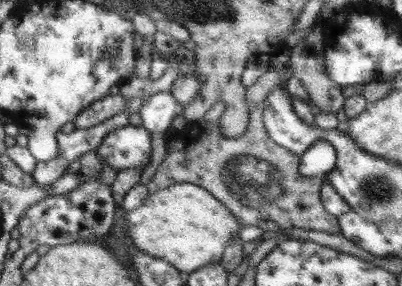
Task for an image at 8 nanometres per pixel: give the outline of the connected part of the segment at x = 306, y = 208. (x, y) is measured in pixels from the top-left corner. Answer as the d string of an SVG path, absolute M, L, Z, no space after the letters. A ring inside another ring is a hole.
M268 68L253 85L247 88L249 125L241 137L227 138L221 135L220 120L227 107L223 102L213 104L201 120L190 124L189 130L184 135L178 134L175 140L169 142L169 149L166 150L163 162L157 166L155 176L146 186L148 194L155 194L158 190L173 186L175 183L193 184L208 190L218 201L221 201L233 213L241 226L258 226L265 231L266 236L283 234L283 231L291 228L341 234L338 217L327 212L321 202L320 190L323 186L323 177L302 176L299 171L300 156L278 146L271 138L268 138L267 131L265 131L262 116L265 97L283 82L283 77L274 68Z

